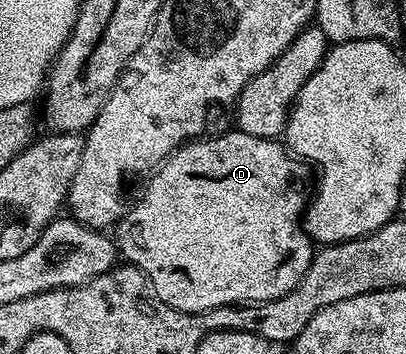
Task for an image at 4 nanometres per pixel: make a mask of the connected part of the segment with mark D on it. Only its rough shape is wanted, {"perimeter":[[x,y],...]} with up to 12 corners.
{"perimeter":[[182,143],[115,227],[180,311],[283,297],[315,244],[302,164]]}

